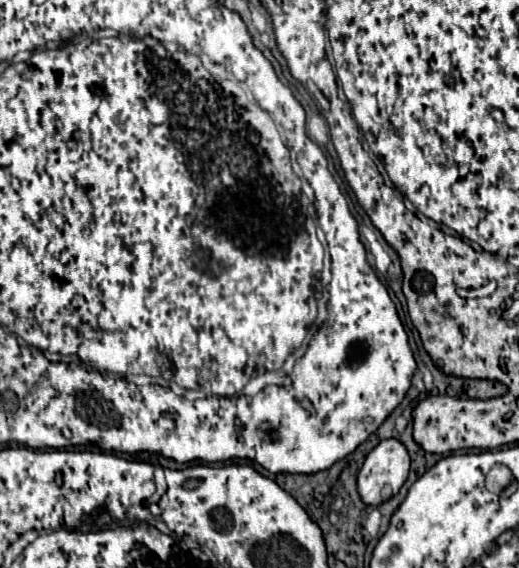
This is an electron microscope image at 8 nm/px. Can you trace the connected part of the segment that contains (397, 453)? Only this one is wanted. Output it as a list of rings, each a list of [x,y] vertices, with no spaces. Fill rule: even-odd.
[[[389,438],[379,442],[365,458],[359,476],[357,490],[367,506],[379,506],[387,498],[395,496],[409,476],[409,454],[401,440]]]

